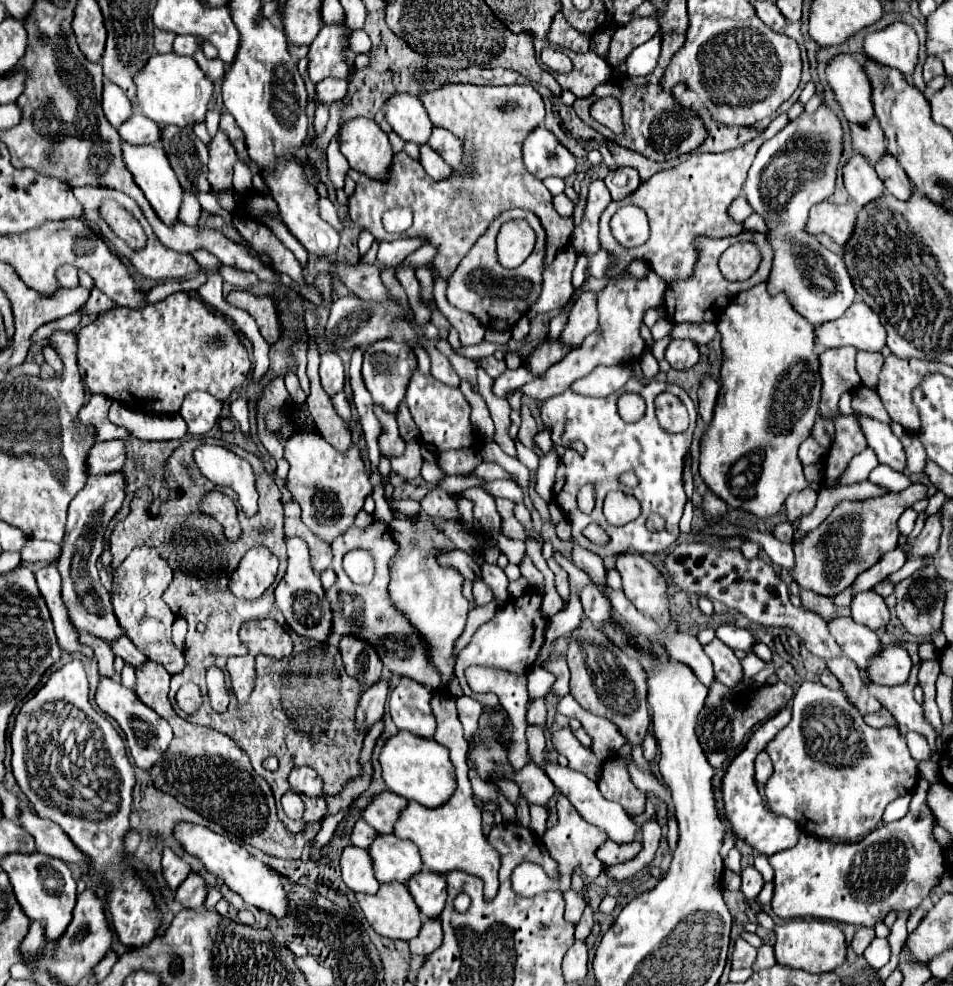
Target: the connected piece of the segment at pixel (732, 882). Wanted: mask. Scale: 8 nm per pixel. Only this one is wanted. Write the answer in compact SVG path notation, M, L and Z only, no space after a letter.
M725 868L723 870L723 888L725 890L739 890L739 884L741 884L741 876L735 874L733 870Z

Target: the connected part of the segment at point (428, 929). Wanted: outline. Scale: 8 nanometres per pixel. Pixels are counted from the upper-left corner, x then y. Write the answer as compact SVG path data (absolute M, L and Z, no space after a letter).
M427 918L421 926L421 932L413 940L409 940L409 948L413 954L427 956L433 950L437 950L437 946L441 946L441 938L443 938L443 932L441 932L439 920Z

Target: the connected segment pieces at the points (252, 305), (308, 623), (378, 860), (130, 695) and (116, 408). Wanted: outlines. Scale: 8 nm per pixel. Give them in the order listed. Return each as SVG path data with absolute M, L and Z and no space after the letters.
M233 290L225 300L235 308L247 310L255 318L259 332L267 342L277 342L281 338L281 320L277 314L277 302L271 294L253 296L251 292L245 290Z
M285 538L289 566L283 580L275 588L275 606L283 612L287 624L301 636L325 642L329 638L329 622L331 622L331 608L329 600L325 598L323 586L319 576L313 572L309 562L307 542L303 538Z
M377 834L369 846L373 870L379 882L407 882L421 870L421 856L417 846L393 834Z
M99 676L95 702L107 716L117 720L117 724L125 732L125 740L127 740L127 746L135 764L143 770L149 770L153 762L157 762L157 758L167 750L169 742L173 740L171 726L159 714L155 714L149 706L145 706L131 688L125 688L119 680L109 678L109 676Z
M113 402L109 420L127 428L131 434L144 441L167 441L180 439L187 434L187 424L176 414L142 413L127 410L120 402Z

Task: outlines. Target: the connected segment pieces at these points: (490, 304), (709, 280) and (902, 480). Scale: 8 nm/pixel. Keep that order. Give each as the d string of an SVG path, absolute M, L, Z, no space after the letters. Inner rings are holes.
M505 210L489 224L485 234L479 236L479 240L469 250L469 254L461 260L459 268L453 272L449 286L447 286L447 300L455 308L471 312L487 328L511 330L511 326L527 312L529 302L535 302L537 294L541 292L541 272L543 272L541 262L543 262L543 256L545 256L545 230L543 230L539 218L531 212L525 212L525 210ZM515 218L527 220L529 226L533 226L533 230L537 234L537 242L535 242L531 256L519 268L505 270L499 264L497 254L495 254L495 236L505 222L515 220Z
M743 230L743 234L739 236L751 236L751 238L723 238L723 240L711 240L711 238L699 238L697 244L699 244L699 250L701 250L701 258L695 266L695 274L693 278L689 280L677 280L677 282L669 282L667 284L667 292L665 292L665 306L667 306L667 318L671 322L717 322L723 314L723 310L727 308L727 304L733 300L735 294L739 294L741 290L747 290L747 288L753 288L761 282L765 282L765 278L769 276L769 270L771 270L771 260L773 260L773 252L769 250L767 242L765 242L765 236L759 234L759 232L749 232L749 230ZM737 242L753 242L759 246L761 250L761 264L757 268L757 272L743 280L743 282L729 282L723 278L723 274L719 272L717 268L717 260L719 256L733 244Z
M879 464L877 468L873 468L869 474L869 480L873 484L877 484L879 488L885 488L887 492L899 492L911 484L911 480L905 472L897 472L886 464Z

